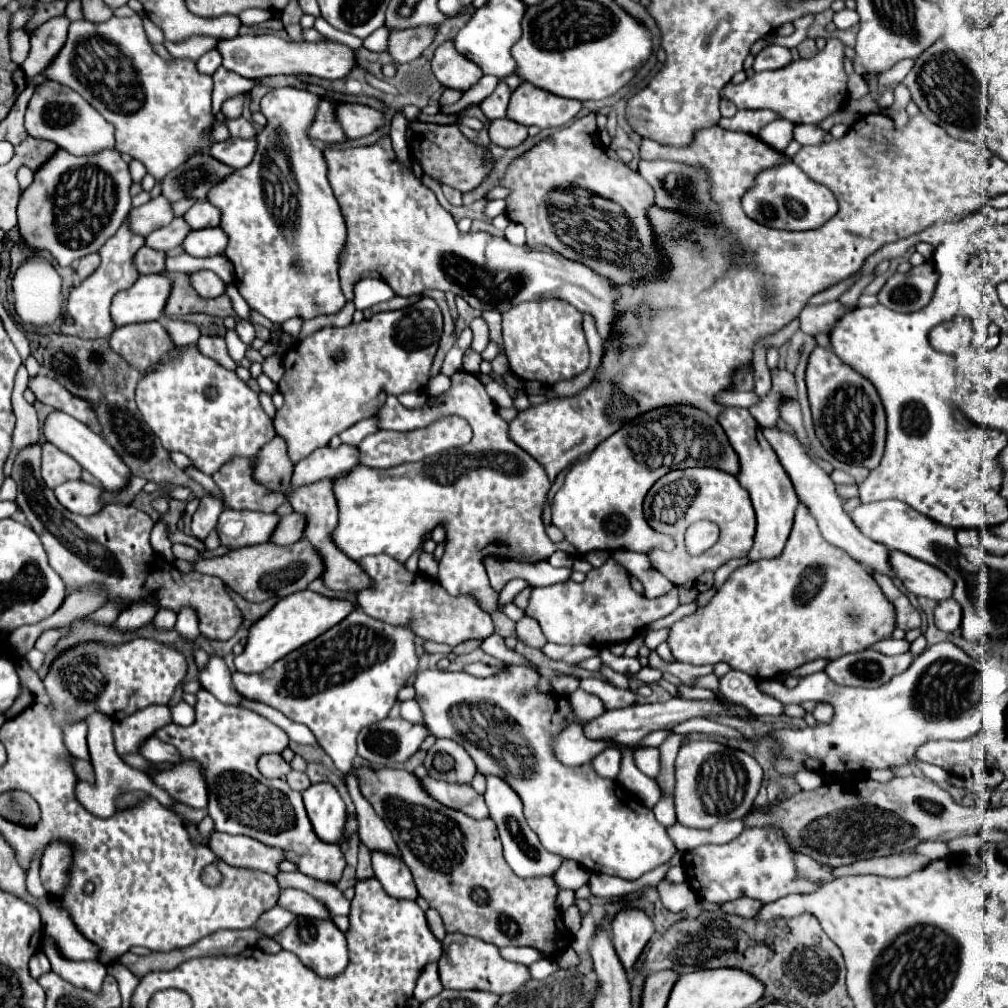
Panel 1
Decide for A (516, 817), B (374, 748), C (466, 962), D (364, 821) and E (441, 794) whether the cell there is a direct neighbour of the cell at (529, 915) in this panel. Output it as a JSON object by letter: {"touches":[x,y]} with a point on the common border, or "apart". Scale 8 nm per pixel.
{"A":{"touches":[505,859]},"B":{"touches":[380,766]},"C":{"touches":[476,937]},"D":{"touches":[376,812]},"E":{"touches":[449,805]}}

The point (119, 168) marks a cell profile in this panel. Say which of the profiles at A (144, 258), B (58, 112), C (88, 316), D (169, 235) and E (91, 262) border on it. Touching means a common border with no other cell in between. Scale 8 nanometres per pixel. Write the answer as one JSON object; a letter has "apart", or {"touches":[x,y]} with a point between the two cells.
{"A":"apart","B":{"touches":[85,153]},"C":{"touches":[112,235]},"D":"apart","E":{"touches":[87,255]}}

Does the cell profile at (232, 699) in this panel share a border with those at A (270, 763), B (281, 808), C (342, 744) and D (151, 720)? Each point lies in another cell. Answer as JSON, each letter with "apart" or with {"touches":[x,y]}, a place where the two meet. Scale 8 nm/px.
{"A":"apart","B":{"touches":[220,700]},"C":{"touches":[237,689]},"D":"apart"}

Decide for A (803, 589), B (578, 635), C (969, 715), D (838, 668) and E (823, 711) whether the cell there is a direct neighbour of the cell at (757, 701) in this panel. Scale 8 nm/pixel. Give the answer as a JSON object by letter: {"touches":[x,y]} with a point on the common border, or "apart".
{"A":{"touches":[746,673]},"B":"apart","C":{"touches":[769,695]},"D":"apart","E":"apart"}

